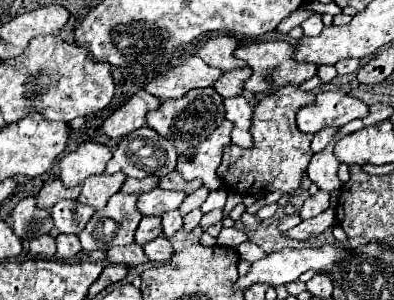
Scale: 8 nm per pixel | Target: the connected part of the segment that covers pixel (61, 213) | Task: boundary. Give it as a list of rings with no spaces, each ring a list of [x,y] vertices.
[[[59,201],[53,209],[51,209],[51,217],[55,221],[55,227],[59,229],[59,233],[81,233],[87,225],[87,221],[91,219],[91,215],[95,213],[95,209],[79,203],[79,201]]]

